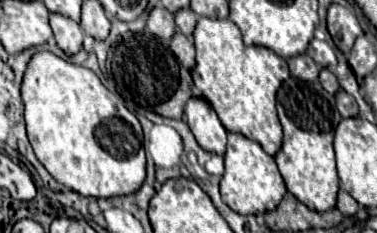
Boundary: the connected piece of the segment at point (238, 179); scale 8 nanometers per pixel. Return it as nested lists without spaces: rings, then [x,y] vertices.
[[[228,133],[224,167],[226,171],[220,181],[222,201],[236,213],[248,215],[248,213],[264,213],[264,211],[276,209],[276,205],[286,193],[286,185],[276,167],[274,157],[268,155],[256,141],[242,137],[240,133]]]

